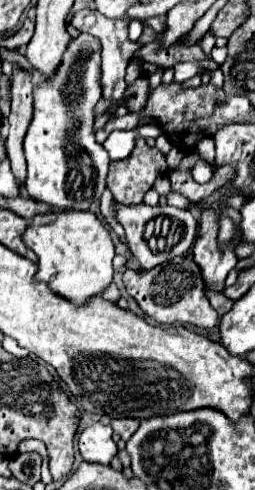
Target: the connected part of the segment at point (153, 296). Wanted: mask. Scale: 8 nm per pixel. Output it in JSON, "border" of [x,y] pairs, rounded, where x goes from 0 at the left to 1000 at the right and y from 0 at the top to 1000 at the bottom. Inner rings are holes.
{"border":[[[745,520],[620,541],[588,553],[494,549],[486,582],[502,602],[533,610],[549,631],[596,651],[612,651],[620,659],[643,663],[714,659],[714,663],[769,663],[800,671],[831,671],[855,663],[855,639],[839,635],[839,627],[808,606],[808,578],[792,569],[792,549],[753,533]]]}

